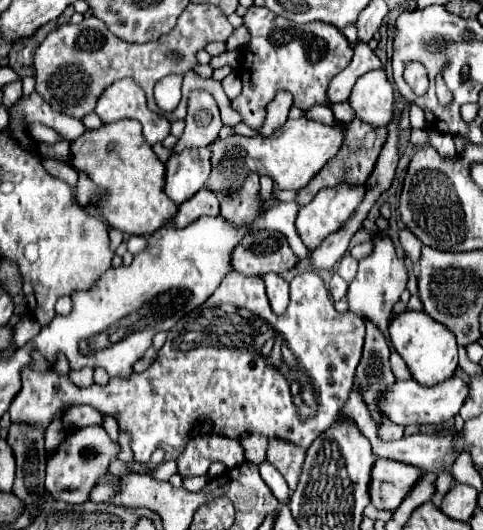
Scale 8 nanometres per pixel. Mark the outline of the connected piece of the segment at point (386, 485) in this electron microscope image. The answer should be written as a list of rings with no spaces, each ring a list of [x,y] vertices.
[[[379,458],[371,472],[373,506],[379,510],[395,512],[419,480],[421,480],[419,468]]]

